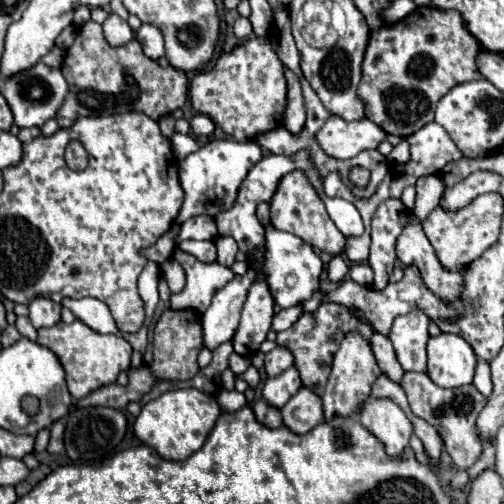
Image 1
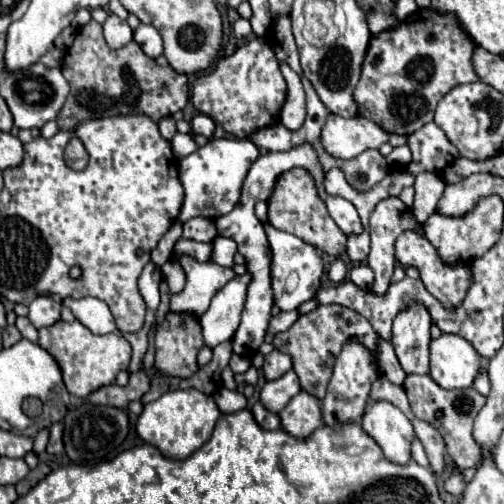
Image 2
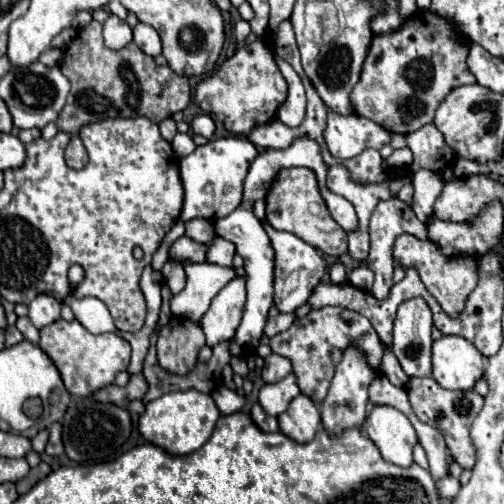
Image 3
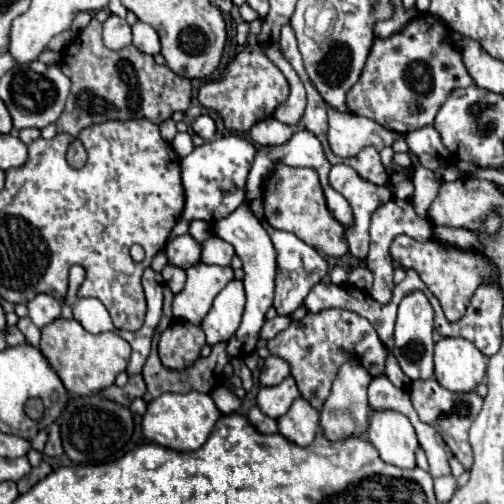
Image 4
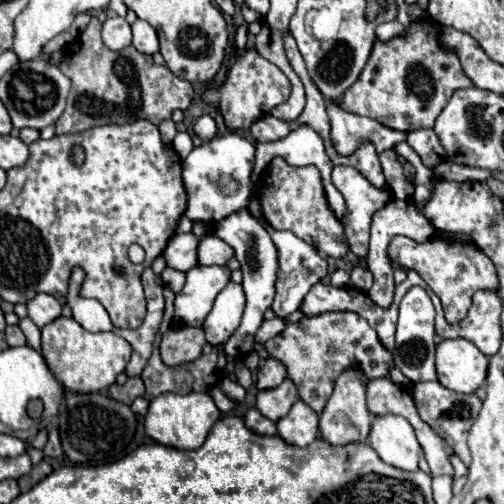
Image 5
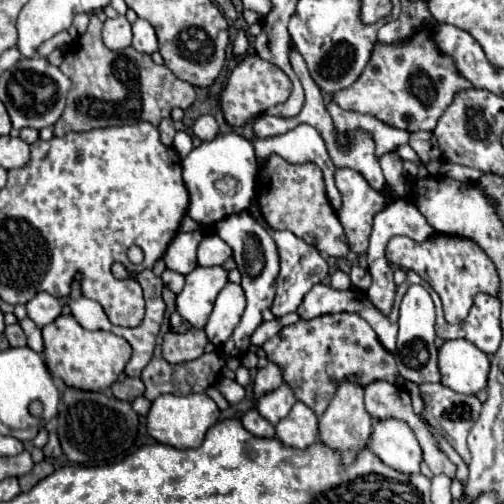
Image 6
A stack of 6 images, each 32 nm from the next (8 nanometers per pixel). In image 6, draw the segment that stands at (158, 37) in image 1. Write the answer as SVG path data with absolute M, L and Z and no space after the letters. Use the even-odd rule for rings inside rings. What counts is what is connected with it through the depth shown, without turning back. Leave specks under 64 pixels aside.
M136 20L132 24L132 32L134 32L134 40L132 40L132 46L138 50L138 52L144 52L144 54L152 54L158 50L158 38L156 38L156 32L154 28L146 22L146 20Z

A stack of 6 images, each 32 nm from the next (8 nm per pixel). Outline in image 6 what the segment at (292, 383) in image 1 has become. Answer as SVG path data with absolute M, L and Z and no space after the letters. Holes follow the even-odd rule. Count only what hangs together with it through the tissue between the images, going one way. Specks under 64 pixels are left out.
M284 382L280 388L262 394L260 400L256 402L256 408L268 422L278 424L284 416L288 416L288 412L294 406L294 402L296 402L294 388Z

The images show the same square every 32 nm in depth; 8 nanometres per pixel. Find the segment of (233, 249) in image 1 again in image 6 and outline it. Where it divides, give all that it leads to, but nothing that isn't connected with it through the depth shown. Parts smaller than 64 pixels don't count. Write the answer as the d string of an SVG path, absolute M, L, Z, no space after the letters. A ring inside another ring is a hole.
M206 234L198 246L200 266L222 266L232 256L232 248L216 234Z

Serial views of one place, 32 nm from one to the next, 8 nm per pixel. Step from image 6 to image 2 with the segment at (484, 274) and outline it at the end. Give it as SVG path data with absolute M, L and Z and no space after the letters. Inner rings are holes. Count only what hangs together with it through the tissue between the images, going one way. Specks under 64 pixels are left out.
M404 230L396 240L396 260L404 266L416 266L420 270L420 278L426 286L426 290L436 296L446 308L454 308L462 302L468 286L470 286L470 266L458 264L458 266L446 266L440 258L436 248L428 242L426 236L422 236L416 230Z

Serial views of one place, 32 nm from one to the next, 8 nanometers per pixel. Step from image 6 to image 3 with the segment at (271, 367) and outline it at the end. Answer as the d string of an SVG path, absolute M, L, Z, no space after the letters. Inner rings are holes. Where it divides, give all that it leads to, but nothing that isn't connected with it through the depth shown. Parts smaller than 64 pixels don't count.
M272 352L270 356L264 358L264 368L262 368L262 378L264 382L278 382L282 380L288 372L292 370L292 364L286 356L280 356Z

